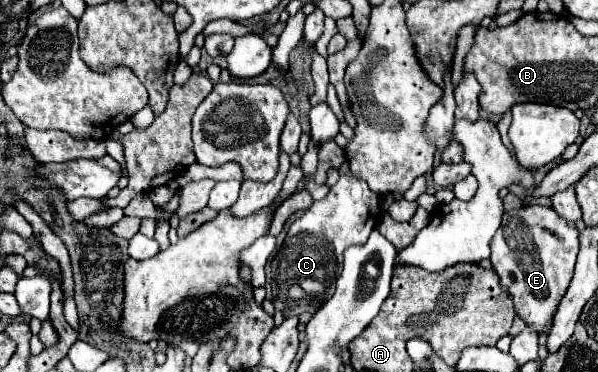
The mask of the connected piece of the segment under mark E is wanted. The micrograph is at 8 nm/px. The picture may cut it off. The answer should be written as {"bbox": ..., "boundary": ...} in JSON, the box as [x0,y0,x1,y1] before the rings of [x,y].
{"bbox":[491,206,579,332],"boundary":[[[523,206],[521,212],[509,210],[503,214],[501,230],[503,234],[495,234],[491,240],[493,270],[513,296],[515,310],[525,318],[527,324],[541,332],[545,324],[549,324],[571,282],[579,252],[579,232],[559,218],[549,206]]]}

